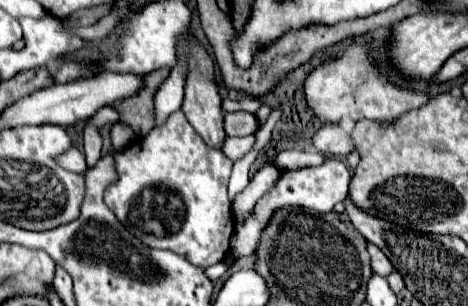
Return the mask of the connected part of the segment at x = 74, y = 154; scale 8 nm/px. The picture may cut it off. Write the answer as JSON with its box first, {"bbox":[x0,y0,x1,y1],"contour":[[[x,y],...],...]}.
{"bbox":[55,147,87,173],"contour":[[[69,147],[65,153],[55,157],[55,163],[71,173],[83,173],[87,169],[85,165],[85,155],[77,147]]]}

